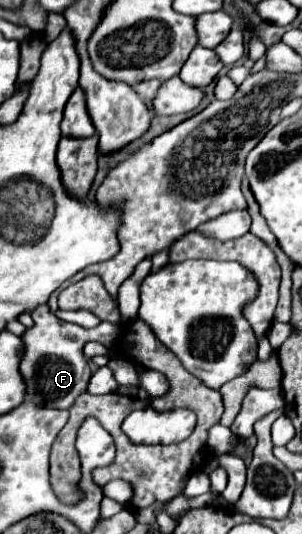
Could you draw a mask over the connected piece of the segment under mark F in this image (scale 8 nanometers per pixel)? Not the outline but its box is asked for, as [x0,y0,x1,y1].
[22,305,122,409]

